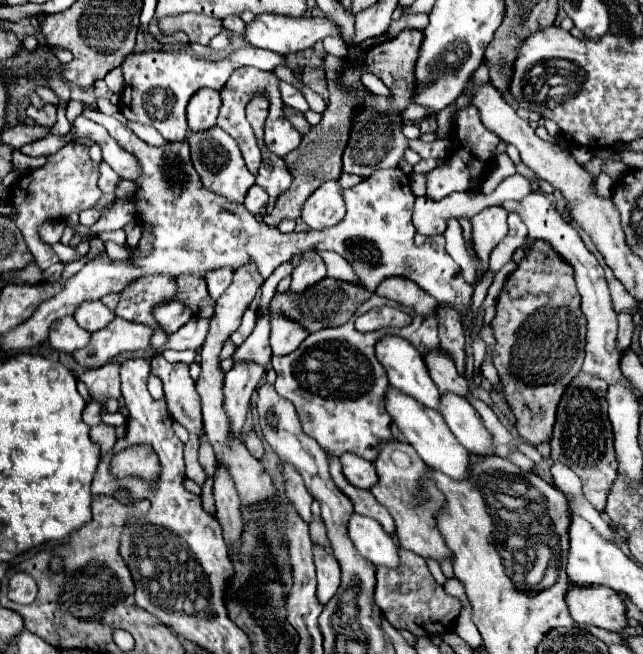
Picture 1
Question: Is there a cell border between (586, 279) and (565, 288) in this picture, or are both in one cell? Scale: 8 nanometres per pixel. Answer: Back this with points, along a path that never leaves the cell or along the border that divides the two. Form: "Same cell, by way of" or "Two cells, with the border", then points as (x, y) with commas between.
Two cells, with the border (563, 260), (564, 263), (568, 264), (568, 267), (572, 267), (572, 271), (574, 272), (576, 287), (578, 288), (580, 294), (581, 310), (583, 311)

